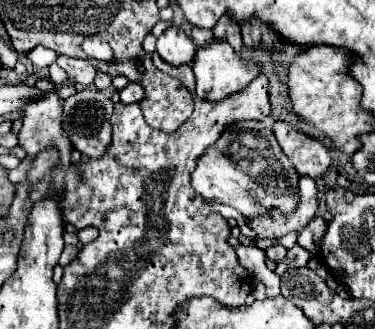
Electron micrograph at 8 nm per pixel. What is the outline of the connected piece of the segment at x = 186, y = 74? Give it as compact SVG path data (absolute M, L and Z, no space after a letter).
M152 53L152 59L156 59L156 67L162 67L162 71L164 71L164 73L168 73L168 75L172 75L172 77L180 79L180 81L188 87L188 91L194 95L194 77L192 77L192 69L190 69L190 65L172 67L172 65L168 65L166 61L162 61L158 53Z

